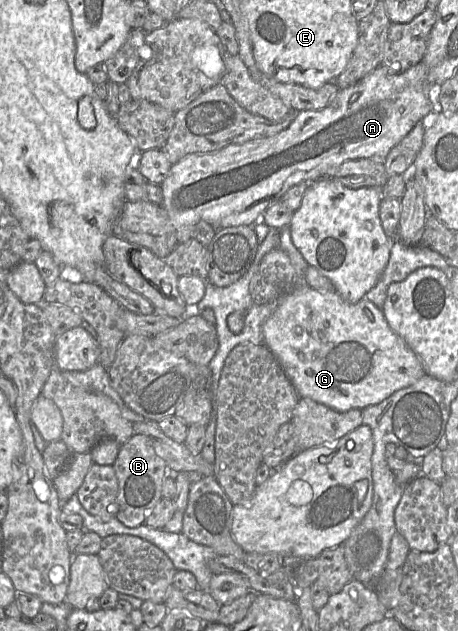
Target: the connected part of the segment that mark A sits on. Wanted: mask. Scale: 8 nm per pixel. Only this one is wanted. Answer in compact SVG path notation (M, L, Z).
M422 61L401 74L391 74L384 66L378 66L353 86L339 89L336 97L327 107L320 110L300 111L286 129L275 134L274 136L252 139L240 144L231 144L224 148L221 148L220 150L212 152L192 153L186 155L178 162L172 164L167 177L161 183L163 194L161 206L166 210L171 221L176 227L177 243L180 244L191 239L193 237L194 228L200 221L208 222L216 230L239 225L254 225L254 220L257 218L257 216L261 215L261 213L263 213L273 201L279 201L283 194L290 187L303 181L314 181L320 178L324 178L329 168L338 166L346 160L359 158L386 160L386 157L390 150L395 147L412 130L416 123L421 122L421 120L433 110L433 104L429 98L428 92L430 86L431 85L428 83L428 68Z

